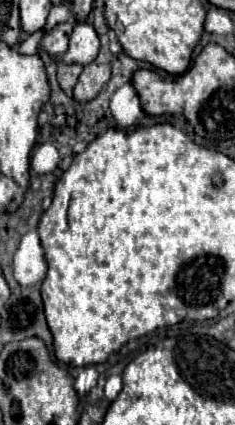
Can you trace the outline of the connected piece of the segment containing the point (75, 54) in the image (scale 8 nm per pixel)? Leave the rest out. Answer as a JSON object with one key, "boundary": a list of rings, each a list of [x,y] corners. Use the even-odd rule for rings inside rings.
{"boundary":[[[76,23],[70,35],[70,47],[62,55],[62,61],[88,65],[90,61],[96,59],[98,49],[100,49],[100,41],[94,27],[90,23]]]}

